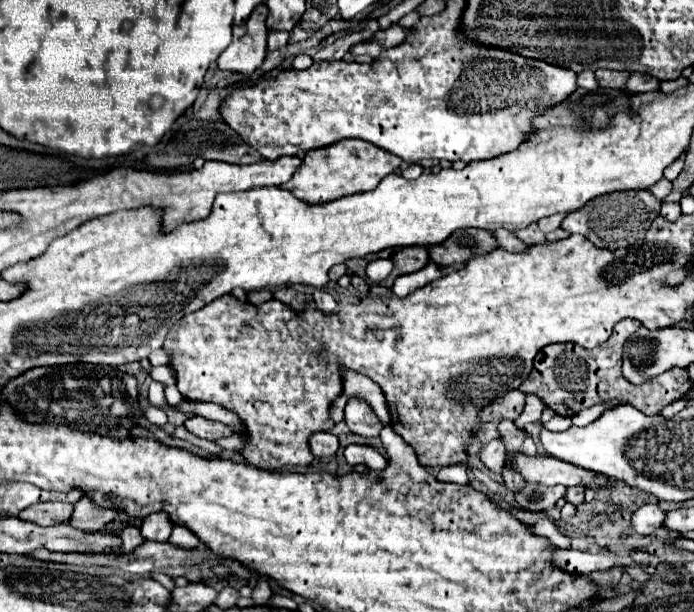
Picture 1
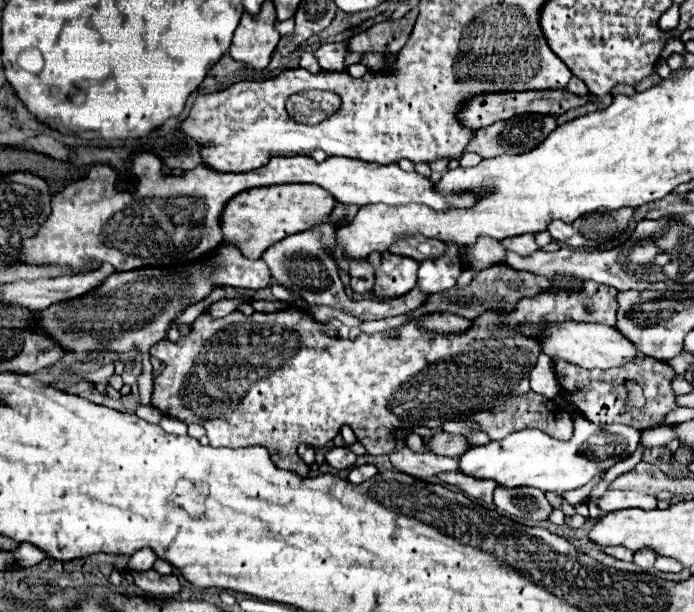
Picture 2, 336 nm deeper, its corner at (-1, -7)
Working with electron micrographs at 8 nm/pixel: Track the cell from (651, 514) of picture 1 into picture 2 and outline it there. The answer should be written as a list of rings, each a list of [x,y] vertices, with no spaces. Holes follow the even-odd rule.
[[[618,546],[606,548],[604,554],[616,558],[616,560],[626,560],[626,562],[632,562],[632,558],[634,558],[634,552],[630,552],[630,550],[626,550],[626,548],[618,548]]]

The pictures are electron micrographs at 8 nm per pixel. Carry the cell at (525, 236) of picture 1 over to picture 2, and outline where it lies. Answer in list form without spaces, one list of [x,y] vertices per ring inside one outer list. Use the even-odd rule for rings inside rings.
[[[522,234],[522,236],[514,236],[514,238],[506,238],[506,240],[502,240],[502,246],[506,250],[512,250],[512,252],[520,254],[520,256],[530,256],[532,252],[538,250],[532,234]]]

